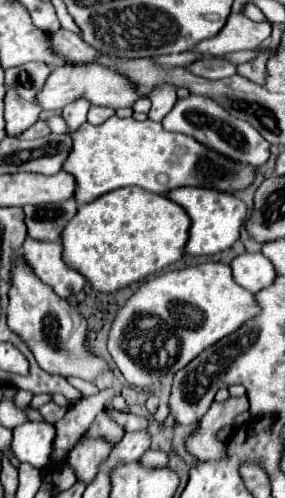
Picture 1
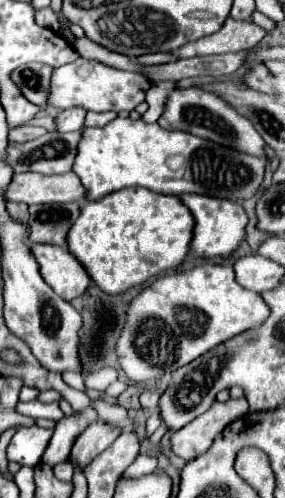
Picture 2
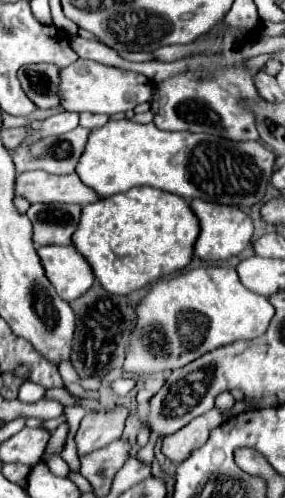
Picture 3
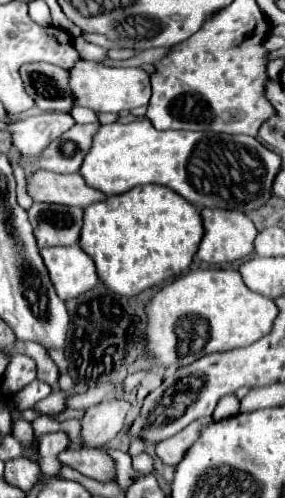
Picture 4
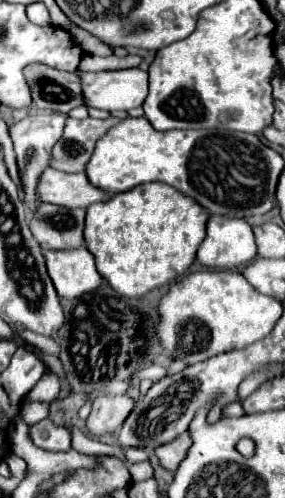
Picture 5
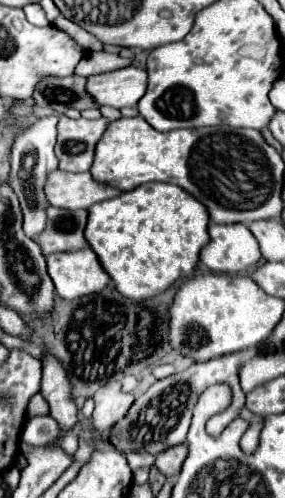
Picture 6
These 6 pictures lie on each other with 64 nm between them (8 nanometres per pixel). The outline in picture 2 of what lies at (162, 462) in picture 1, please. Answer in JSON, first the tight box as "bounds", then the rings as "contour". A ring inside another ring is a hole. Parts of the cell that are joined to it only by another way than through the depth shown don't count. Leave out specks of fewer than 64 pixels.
{"bounds":[122,454,158,478],"contour":[[[140,454],[132,462],[132,466],[128,470],[124,470],[122,478],[140,478],[140,476],[146,476],[146,474],[150,474],[150,472],[156,470],[156,464],[158,464],[156,456],[152,456],[152,454]]]}

